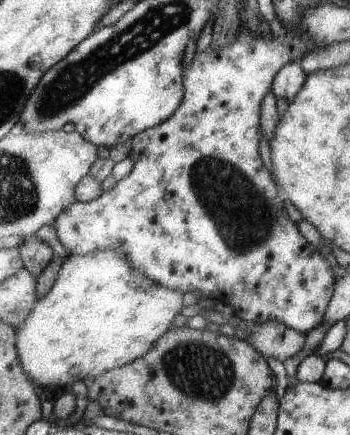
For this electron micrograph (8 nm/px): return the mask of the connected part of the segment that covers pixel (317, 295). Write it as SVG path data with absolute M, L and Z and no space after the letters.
M241 26L239 27L239 32L237 33L237 39L231 45L224 45L222 47L214 47L212 44L206 49L202 54L198 54L193 58L192 64L185 68L183 64L182 72L184 73L184 85L185 85L185 96L182 99L182 104L178 106L177 110L174 111L174 114L170 116L169 119L166 119L164 122L161 122L159 125L147 128L145 131L139 132L137 135L134 135L132 138L132 146L129 157L131 160L134 160L134 168L133 170L125 175L122 179L120 179L115 185L114 188L110 190L104 191L98 198L92 199L91 201L80 202L78 200L74 201L68 208L65 208L64 211L61 212L60 215L57 216L57 219L53 222L55 226L55 230L57 232L57 237L59 241L63 244L63 246L70 252L72 255L85 255L86 253L95 251L95 250L104 250L104 249L114 249L120 251L123 255L126 255L126 258L130 261L130 264L137 269L138 272L141 272L144 276L150 277L153 281L160 283L162 286L169 288L170 290L180 291L184 294L186 291L198 290L198 292L202 292L203 296L200 300L211 298L214 302L223 302L226 304L230 304L233 308L233 312L236 313L242 320L252 321L257 323L263 323L267 320L277 320L283 322L286 326L293 328L294 330L300 331L301 333L306 334L309 330L312 330L315 326L318 326L323 322L325 318L325 312L328 310L329 304L332 302L332 292L334 292L334 272L332 272L332 268L330 268L330 264L314 250L314 246L312 246L309 241L305 239L305 236L302 236L300 229L297 227L297 224L287 215L285 208L282 208L282 200L278 198L278 192L276 192L276 184L274 184L274 180L272 180L272 174L266 170L266 166L262 164L262 160L260 160L260 104L264 103L265 96L270 94L270 86L273 86L272 80L274 80L274 74L280 71L280 66L282 64L287 64L288 62L296 62L302 59L308 51L313 51L314 49L319 49L320 45L312 45L311 43L306 43L299 39L294 30L288 30L287 32L287 40L288 44L280 45L276 44L274 40L274 36L270 35L266 38L261 36L260 39L253 39L252 32L247 28L244 32L241 32Z

